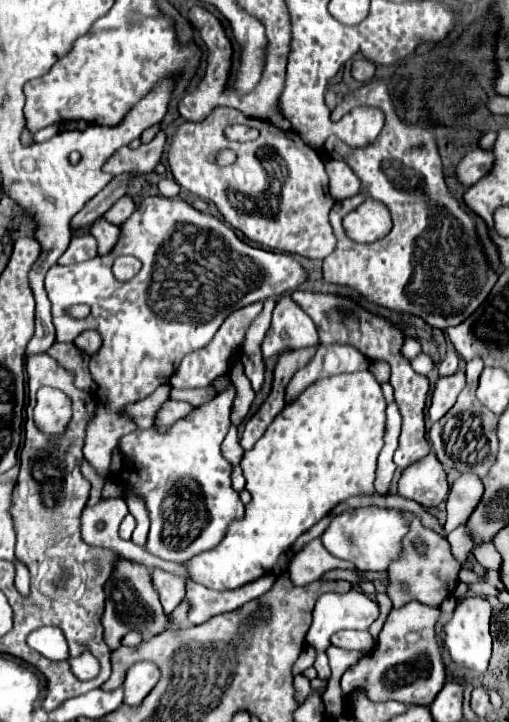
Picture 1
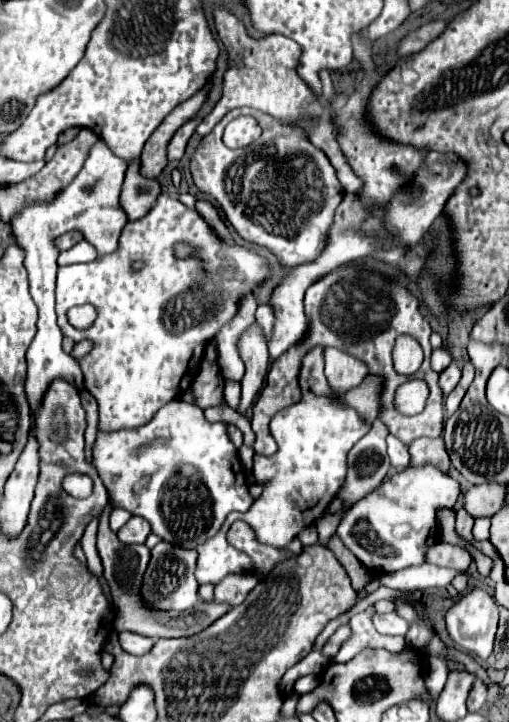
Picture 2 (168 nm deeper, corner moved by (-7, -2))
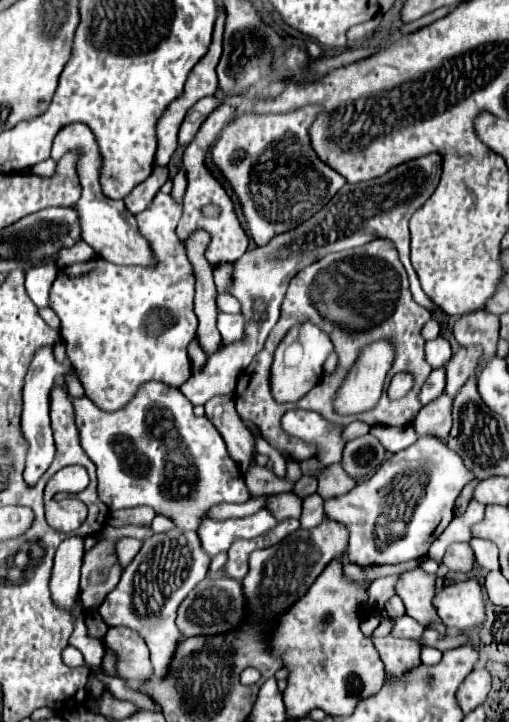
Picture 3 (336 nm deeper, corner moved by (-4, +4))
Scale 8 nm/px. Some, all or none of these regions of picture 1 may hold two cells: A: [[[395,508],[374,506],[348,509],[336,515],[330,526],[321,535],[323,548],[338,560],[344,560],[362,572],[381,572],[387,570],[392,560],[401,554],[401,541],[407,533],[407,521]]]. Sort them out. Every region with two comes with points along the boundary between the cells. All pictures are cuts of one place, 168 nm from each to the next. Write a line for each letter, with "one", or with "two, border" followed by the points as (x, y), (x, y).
A: one

